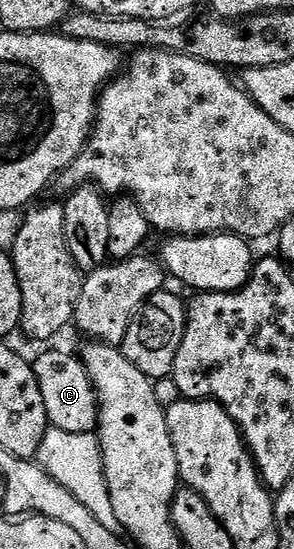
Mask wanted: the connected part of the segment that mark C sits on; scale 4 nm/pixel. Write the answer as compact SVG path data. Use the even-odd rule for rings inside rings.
M44 349L33 358L37 384L45 400L48 423L61 432L95 434L99 429L99 397L82 357Z

